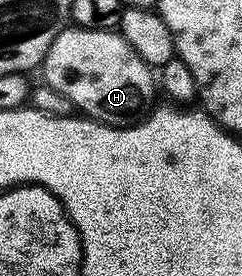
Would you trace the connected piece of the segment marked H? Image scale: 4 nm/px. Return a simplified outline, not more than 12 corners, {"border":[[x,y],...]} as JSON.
{"border":[[68,25],[43,79],[108,127],[140,122],[157,79],[114,31]]}

